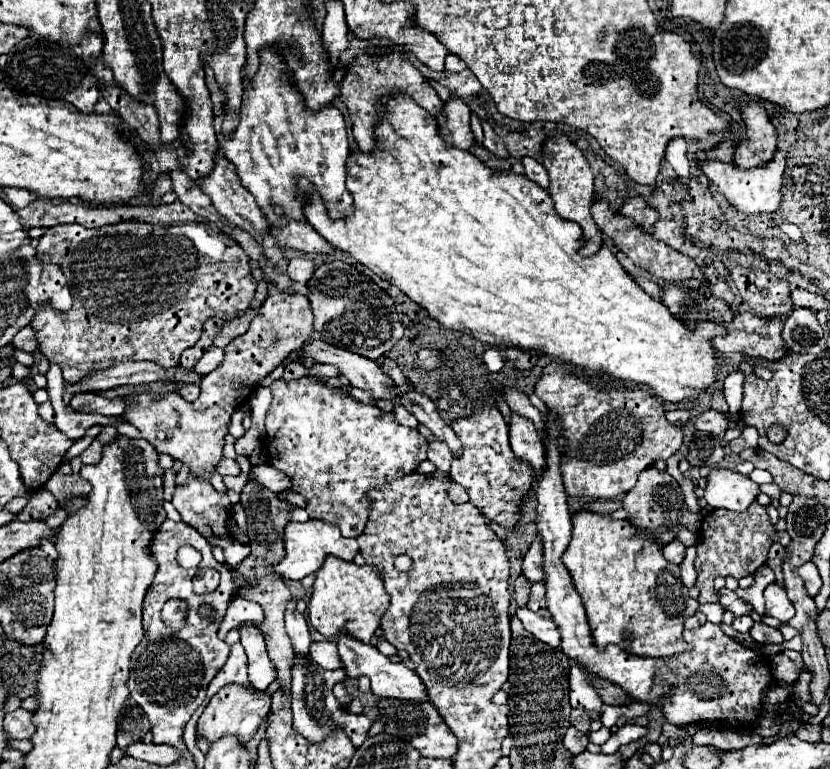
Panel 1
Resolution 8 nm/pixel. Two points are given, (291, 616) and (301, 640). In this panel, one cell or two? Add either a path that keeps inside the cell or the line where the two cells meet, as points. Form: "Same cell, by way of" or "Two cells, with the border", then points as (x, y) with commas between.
Same cell, by way of (295, 629)

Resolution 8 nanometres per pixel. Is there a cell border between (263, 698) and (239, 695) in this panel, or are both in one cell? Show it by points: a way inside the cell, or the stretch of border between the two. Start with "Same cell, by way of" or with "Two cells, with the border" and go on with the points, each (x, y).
Same cell, by way of (252, 696)

